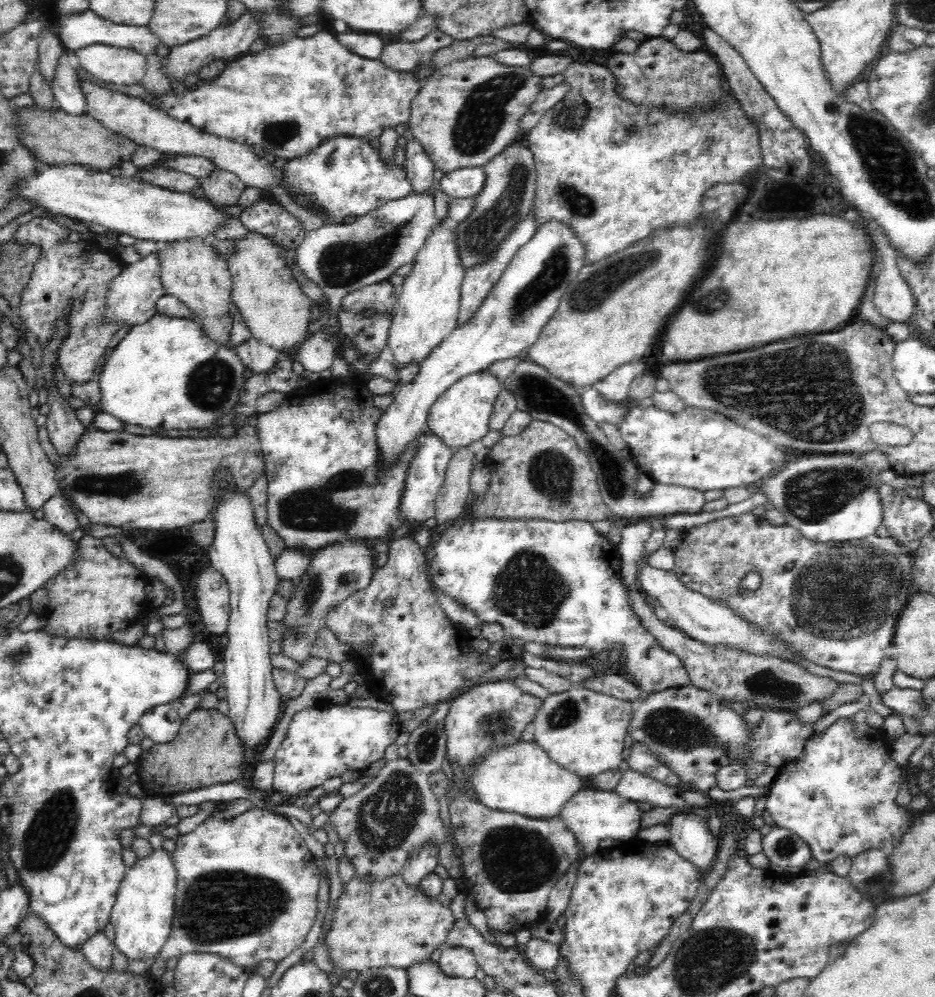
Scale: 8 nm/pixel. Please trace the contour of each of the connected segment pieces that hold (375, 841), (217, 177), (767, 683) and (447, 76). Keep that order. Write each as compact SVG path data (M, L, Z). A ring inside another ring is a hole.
M407 758L387 761L376 777L368 779L360 793L344 798L330 813L330 823L338 833L344 855L352 861L358 879L400 873L407 854L417 849L414 844L438 839L443 847L449 841L448 819L440 812L427 777Z
M216 168L206 176L199 179L205 198L219 206L238 205L238 198L244 192L246 185L234 173L222 172Z
M628 587L627 597L646 632L652 634L662 648L682 661L688 671L691 685L710 691L728 702L748 701L758 705L793 709L816 701L821 704L840 684L830 677L812 675L800 665L778 657L754 655L722 644L710 646L700 643L688 637L684 631L660 621L654 614L649 597L637 587Z
M481 56L481 57L466 57L462 60L452 61L450 64L444 65L442 68L434 70L433 74L422 84L419 88L418 94L412 99L411 111L409 114L408 127L412 131L413 138L416 139L426 154L432 159L435 169L433 177L435 180L435 190L440 190L440 178L444 173L452 172L452 170L458 170L458 168L464 167L482 167L493 156L496 156L499 152L502 152L506 147L509 147L514 142L519 140L521 134L521 117L526 115L526 110L530 108L530 104L534 103L537 95L541 92L541 83L543 78L534 74L528 67L515 67L514 65L505 65L500 63L492 57Z

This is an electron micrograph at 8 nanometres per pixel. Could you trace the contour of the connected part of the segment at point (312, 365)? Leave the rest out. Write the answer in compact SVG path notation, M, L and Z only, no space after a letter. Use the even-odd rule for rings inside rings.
M321 326L321 329L305 340L300 348L297 360L303 364L306 372L322 372L332 366L337 345L323 331L324 327Z

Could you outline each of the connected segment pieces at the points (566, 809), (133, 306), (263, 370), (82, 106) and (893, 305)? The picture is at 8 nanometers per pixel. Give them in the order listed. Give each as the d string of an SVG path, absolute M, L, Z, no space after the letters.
M580 790L562 805L558 818L566 824L568 831L575 836L583 852L588 856L600 848L598 846L600 840L613 838L619 842L632 842L641 830L640 808L635 802L624 799L615 791Z
M150 254L145 257L142 257L137 262L132 264L123 264L122 273L120 276L116 276L112 282L110 282L110 288L108 288L107 296L107 309L104 312L104 321L107 324L119 324L119 326L136 326L139 324L144 324L144 322L150 320L152 316L157 314L157 303L158 300L166 295L166 290L162 285L160 280L159 272L159 263L157 254Z
M254 336L246 343L234 346L235 353L244 366L249 368L253 374L268 374L274 370L274 364L278 362L281 352L267 349Z
M68 51L60 55L56 72L51 82L55 105L71 115L87 114L86 97L80 87L77 71L68 63Z
M868 215L866 218L866 232L868 236L874 240L874 252L876 252L876 268L880 268L880 273L876 280L876 291L874 292L874 305L876 306L876 311L880 313L880 316L888 318L890 322L902 322L910 323L912 322L912 316L914 315L914 310L916 302L914 296L912 295L912 290L910 286L906 283L906 280L902 277L902 273L898 269L897 265L897 252L894 251L894 247L890 245L890 239L886 237L884 229Z

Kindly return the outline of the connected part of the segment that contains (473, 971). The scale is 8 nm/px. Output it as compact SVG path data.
M445 943L441 946L441 956L438 962L446 976L461 979L474 978L478 973L479 964L470 949L449 947Z

